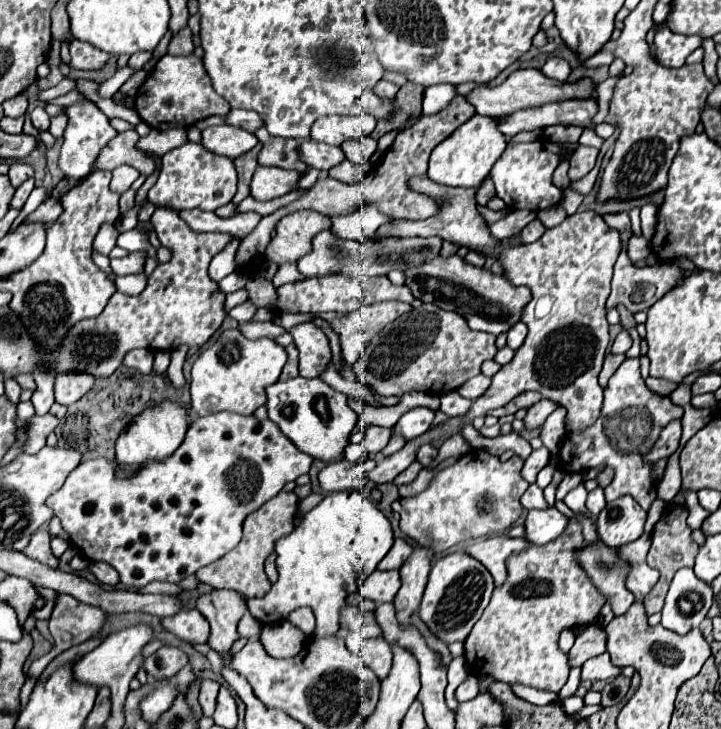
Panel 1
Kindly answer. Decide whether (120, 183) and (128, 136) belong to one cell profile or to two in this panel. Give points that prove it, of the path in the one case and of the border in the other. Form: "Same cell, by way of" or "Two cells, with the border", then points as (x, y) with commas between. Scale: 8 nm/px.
Two cells, with the border (112, 172), (113, 169), (116, 169), (121, 165), (130, 165), (134, 170), (139, 171), (140, 174)

